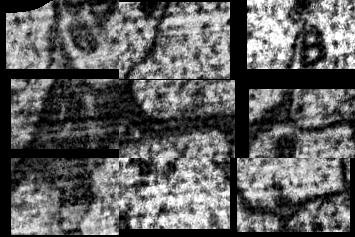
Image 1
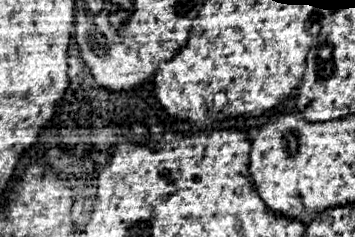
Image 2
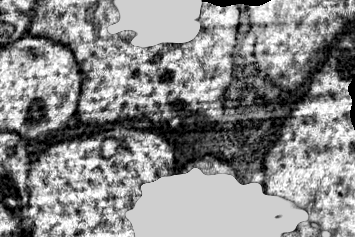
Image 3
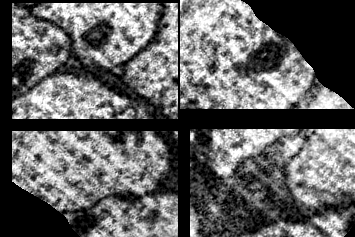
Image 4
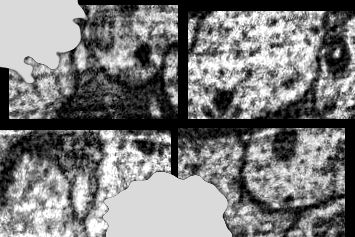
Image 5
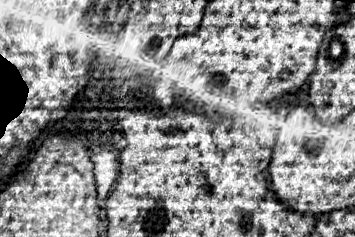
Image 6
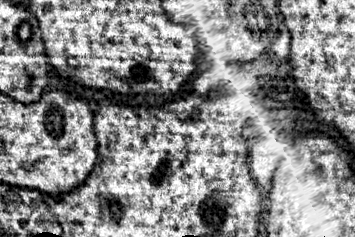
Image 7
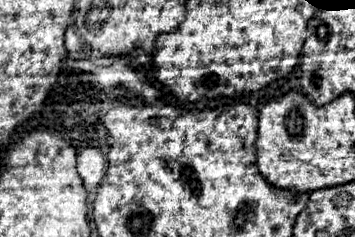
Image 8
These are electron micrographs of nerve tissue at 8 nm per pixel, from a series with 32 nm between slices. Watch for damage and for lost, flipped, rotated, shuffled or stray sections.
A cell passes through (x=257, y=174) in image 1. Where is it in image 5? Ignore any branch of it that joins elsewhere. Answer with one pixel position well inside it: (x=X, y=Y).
(x=292, y=167)

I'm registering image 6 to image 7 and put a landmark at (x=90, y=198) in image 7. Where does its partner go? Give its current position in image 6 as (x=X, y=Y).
(x=271, y=212)

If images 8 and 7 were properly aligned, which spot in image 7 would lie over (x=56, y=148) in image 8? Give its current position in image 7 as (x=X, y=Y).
(x=301, y=149)

